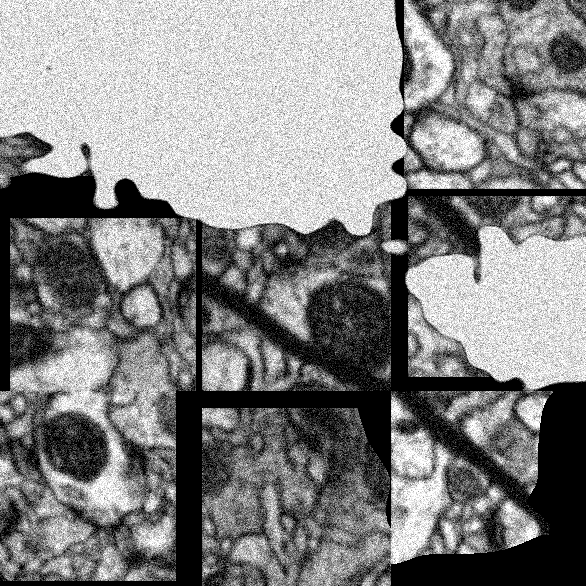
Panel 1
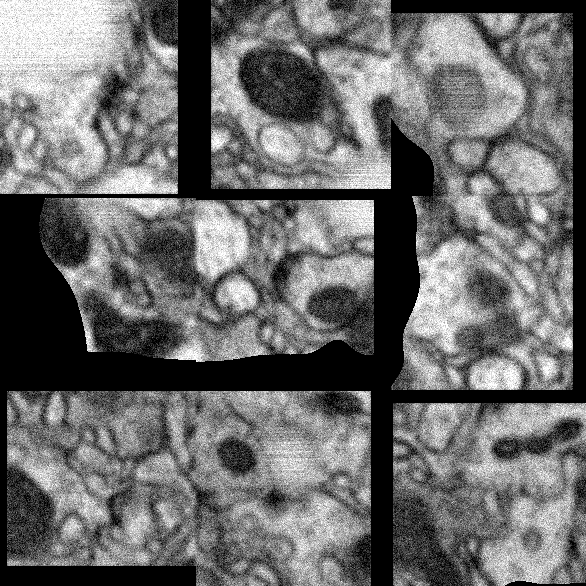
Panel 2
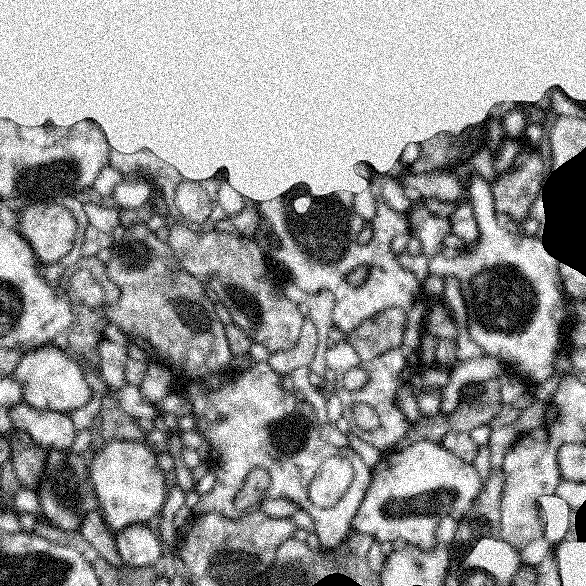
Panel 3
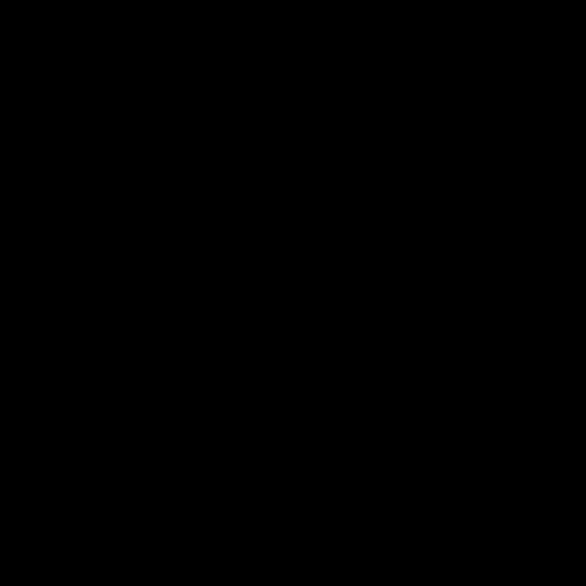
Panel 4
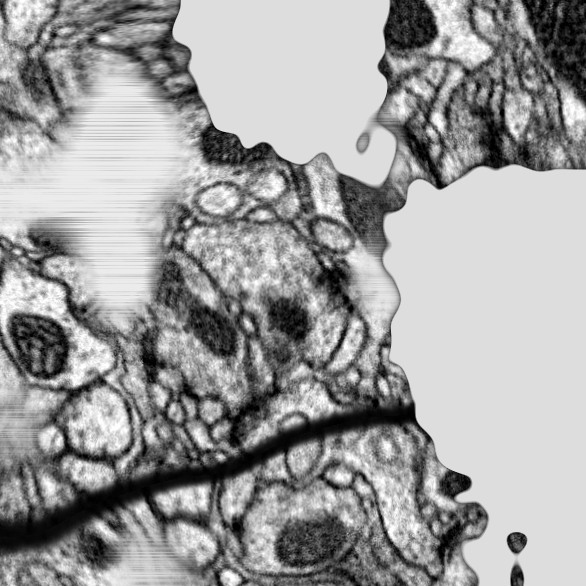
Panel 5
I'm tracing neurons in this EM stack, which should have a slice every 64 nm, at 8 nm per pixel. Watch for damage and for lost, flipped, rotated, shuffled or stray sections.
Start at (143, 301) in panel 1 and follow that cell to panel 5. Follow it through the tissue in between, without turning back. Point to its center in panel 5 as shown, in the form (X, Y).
(192, 548)

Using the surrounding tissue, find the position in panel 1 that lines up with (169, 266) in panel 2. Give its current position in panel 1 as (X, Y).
(64, 278)

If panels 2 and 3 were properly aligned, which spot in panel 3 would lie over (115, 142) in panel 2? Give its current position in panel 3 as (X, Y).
(417, 421)

